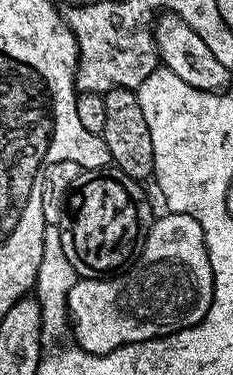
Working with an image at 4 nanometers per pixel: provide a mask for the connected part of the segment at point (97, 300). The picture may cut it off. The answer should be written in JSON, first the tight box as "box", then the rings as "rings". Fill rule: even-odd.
{"box":[66,213,214,355],"rings":[[[166,213],[155,218],[150,225],[150,232],[144,241],[142,251],[139,253],[137,259],[129,264],[121,273],[115,273],[109,277],[100,279],[83,279],[79,278],[78,282],[74,284],[74,288],[70,291],[70,295],[66,299],[66,310],[68,312],[69,322],[72,324],[72,331],[74,327],[73,342],[84,348],[88,353],[93,355],[107,355],[110,351],[114,351],[118,347],[123,347],[129,343],[139,343],[145,339],[155,339],[158,335],[168,335],[171,331],[179,331],[185,327],[191,327],[201,321],[208,313],[208,305],[212,303],[214,296],[214,270],[208,261],[208,253],[206,252],[206,242],[204,241],[204,229],[200,229],[200,221],[196,221],[196,217],[191,215],[179,215],[177,213]]]}

